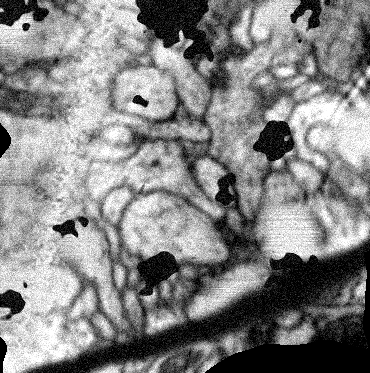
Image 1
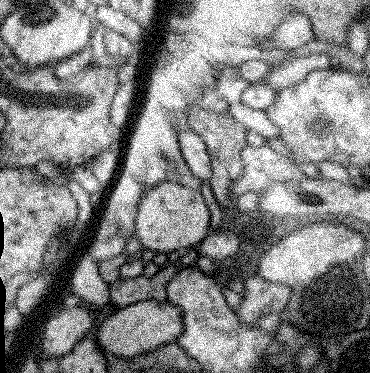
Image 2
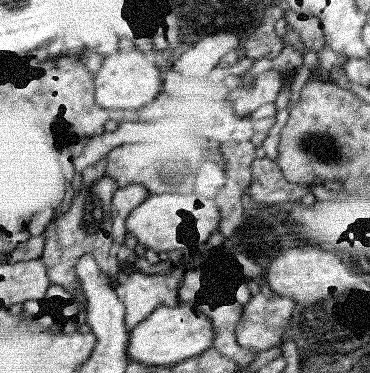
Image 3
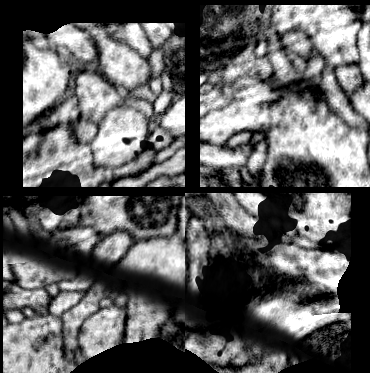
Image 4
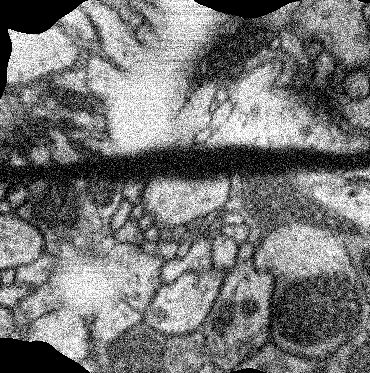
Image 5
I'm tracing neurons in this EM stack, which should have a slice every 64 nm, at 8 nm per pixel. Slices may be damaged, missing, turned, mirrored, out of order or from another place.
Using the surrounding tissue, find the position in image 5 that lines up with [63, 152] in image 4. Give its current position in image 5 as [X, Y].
[78, 109]

